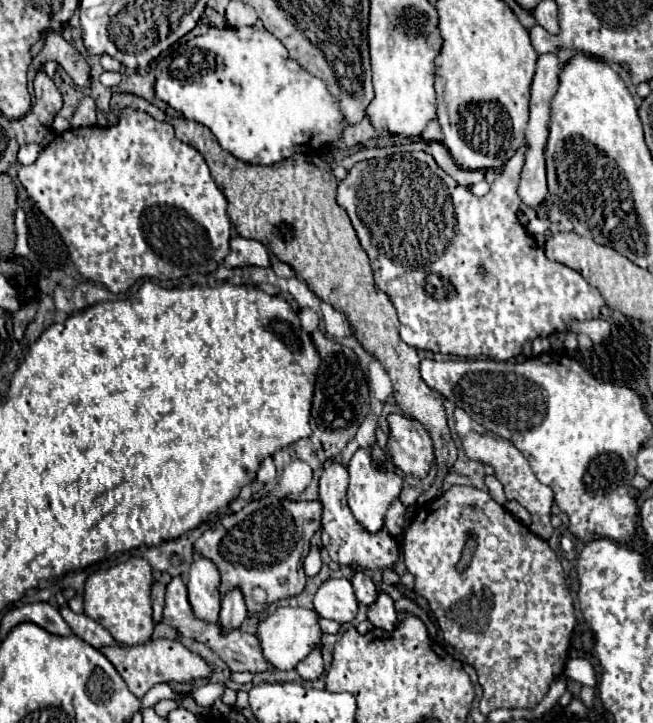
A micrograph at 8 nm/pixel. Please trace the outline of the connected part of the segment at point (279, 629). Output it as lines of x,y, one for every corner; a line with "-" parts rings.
285,606
285,608
277,608
271,616
267,616
265,620
259,622
257,628
257,638
261,642
263,654
265,658
279,670
295,670
297,664
301,660
305,660
311,650
321,648
321,628
319,628
319,614
315,610
307,610
307,608
293,608
293,606

